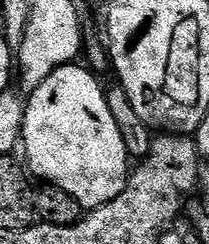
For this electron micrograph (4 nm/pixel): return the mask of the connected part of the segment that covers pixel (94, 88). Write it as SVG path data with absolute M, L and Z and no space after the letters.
M77 66L55 69L55 73L51 73L51 77L28 96L25 124L21 126L23 147L25 143L23 159L28 170L42 179L42 184L63 189L71 193L83 209L92 209L115 201L115 197L125 191L129 185L131 160L127 145L123 145L123 133L119 133L119 125L115 125L114 108L109 108L109 99L97 80L100 78L88 66Z

